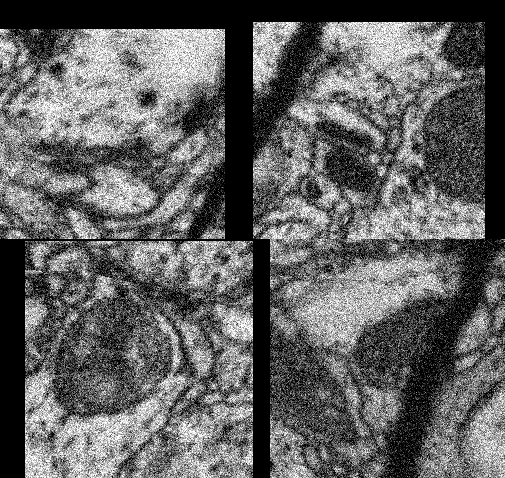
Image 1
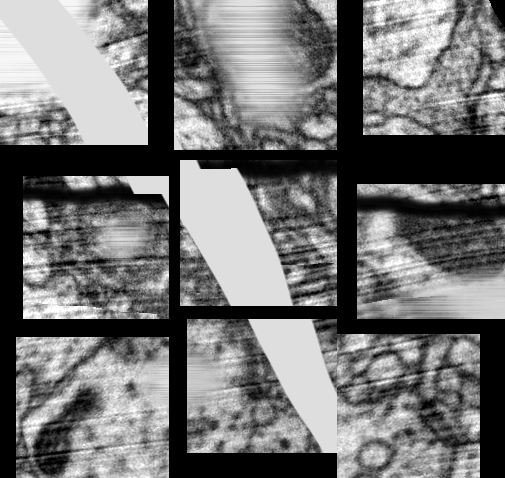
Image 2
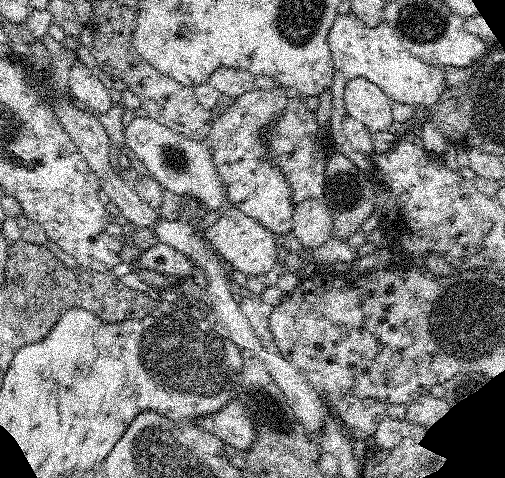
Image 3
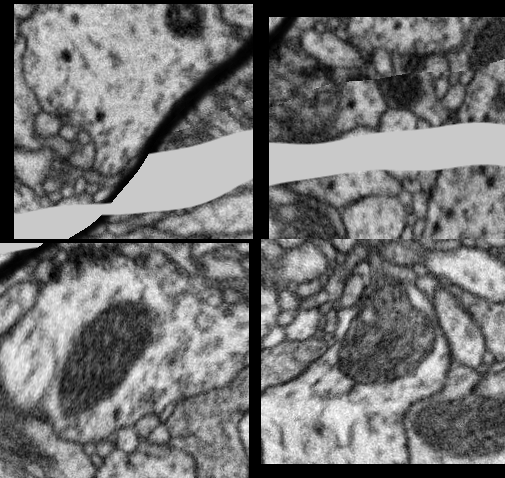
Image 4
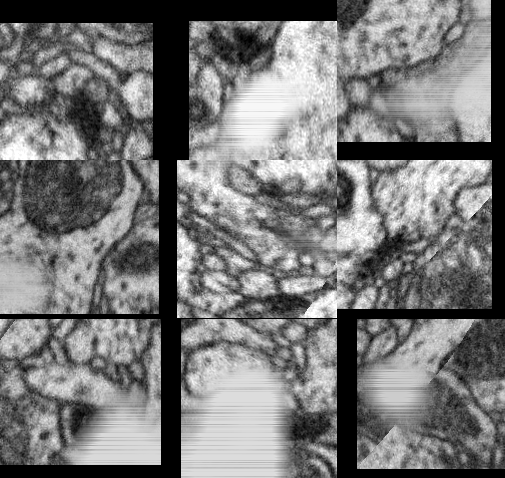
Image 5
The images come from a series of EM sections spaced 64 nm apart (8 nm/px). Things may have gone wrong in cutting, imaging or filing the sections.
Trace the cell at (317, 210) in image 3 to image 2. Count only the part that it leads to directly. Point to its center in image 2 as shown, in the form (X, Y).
(79, 181)

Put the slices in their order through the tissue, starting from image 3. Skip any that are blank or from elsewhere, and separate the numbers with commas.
3, 4, 2, 5, 1

